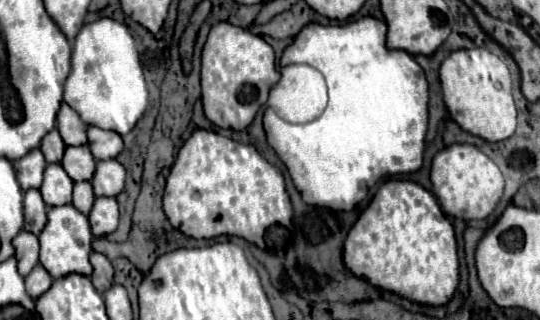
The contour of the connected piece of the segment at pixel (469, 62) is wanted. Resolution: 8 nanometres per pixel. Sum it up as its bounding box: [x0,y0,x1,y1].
[439,47,517,143]

